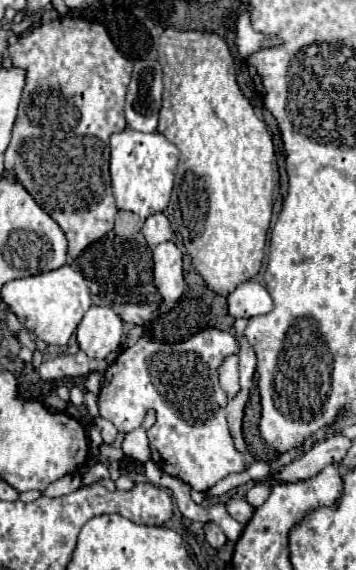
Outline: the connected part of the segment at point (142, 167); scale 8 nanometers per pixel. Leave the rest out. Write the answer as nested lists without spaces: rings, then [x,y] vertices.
[[[124,129],[111,135],[110,176],[116,207],[122,211],[132,211],[140,219],[148,219],[148,215],[162,213],[170,201],[178,155],[180,151],[176,149],[176,145],[172,145],[158,131],[140,133],[134,129]]]

